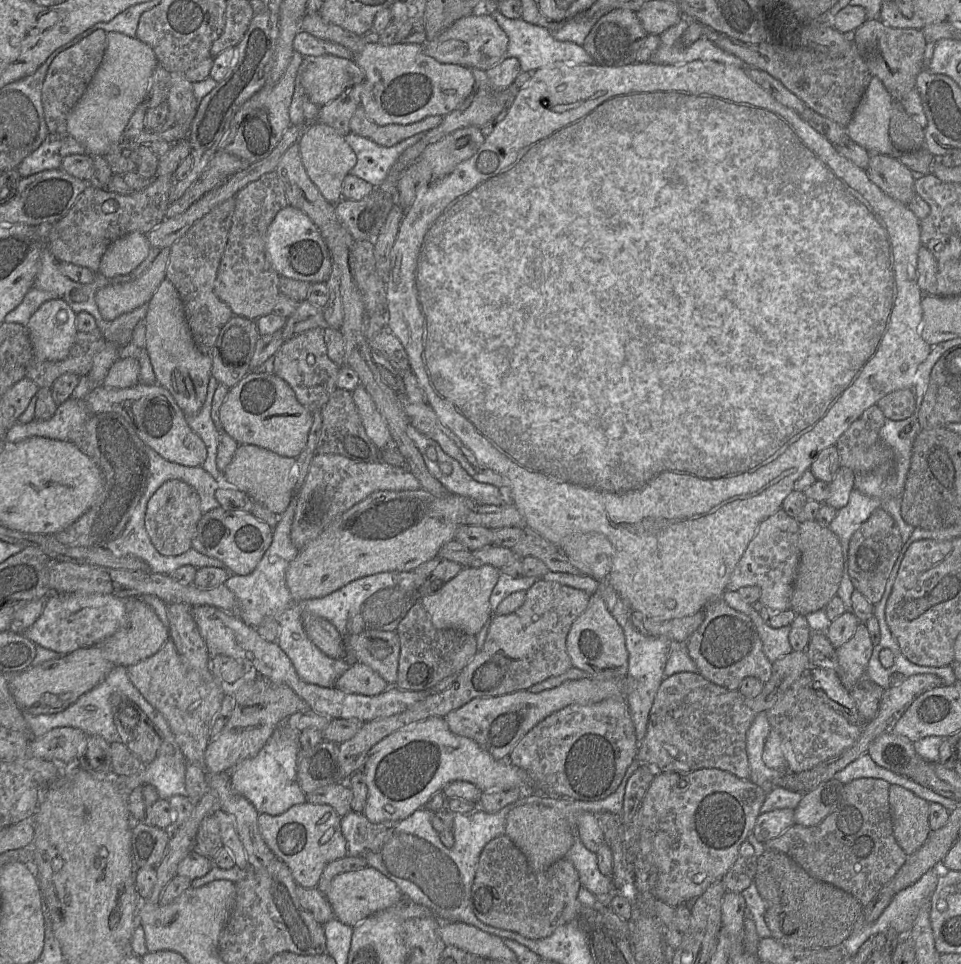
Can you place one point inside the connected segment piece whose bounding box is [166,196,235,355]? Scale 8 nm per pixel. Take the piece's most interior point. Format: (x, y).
(194, 258)

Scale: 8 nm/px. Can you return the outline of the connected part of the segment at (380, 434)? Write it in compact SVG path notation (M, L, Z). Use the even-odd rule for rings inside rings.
M362 384L351 393L367 436L379 450L383 449L392 440L385 419Z

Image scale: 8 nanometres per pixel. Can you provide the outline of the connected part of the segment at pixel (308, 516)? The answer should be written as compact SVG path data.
M317 453L311 460L307 476L296 493L295 513L290 529L293 545L303 549L338 516L376 491L420 489L419 480L408 469L386 462L354 461L337 454Z

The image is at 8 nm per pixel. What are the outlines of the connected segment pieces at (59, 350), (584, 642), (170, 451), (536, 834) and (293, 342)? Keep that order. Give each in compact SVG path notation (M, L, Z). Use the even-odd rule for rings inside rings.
M62 299L44 302L26 326L33 358L39 361L63 360L77 333L76 313Z
M598 594L591 596L587 609L571 625L566 647L572 667L587 672L590 678L619 679L625 678L628 673L628 652L623 629Z
M138 382L123 389L96 386L84 398L92 414L117 413L126 419L140 439L164 459L185 466L201 466L207 449L202 439L195 434L186 421L186 415L171 393L160 384Z
M540 804L521 805L511 810L506 818L505 835L524 853L536 872L564 858L576 838L575 830L561 813Z
M324 328L305 330L285 341L273 356L274 374L283 379L295 392L297 400L311 413L320 411L337 388L340 366L327 354Z

